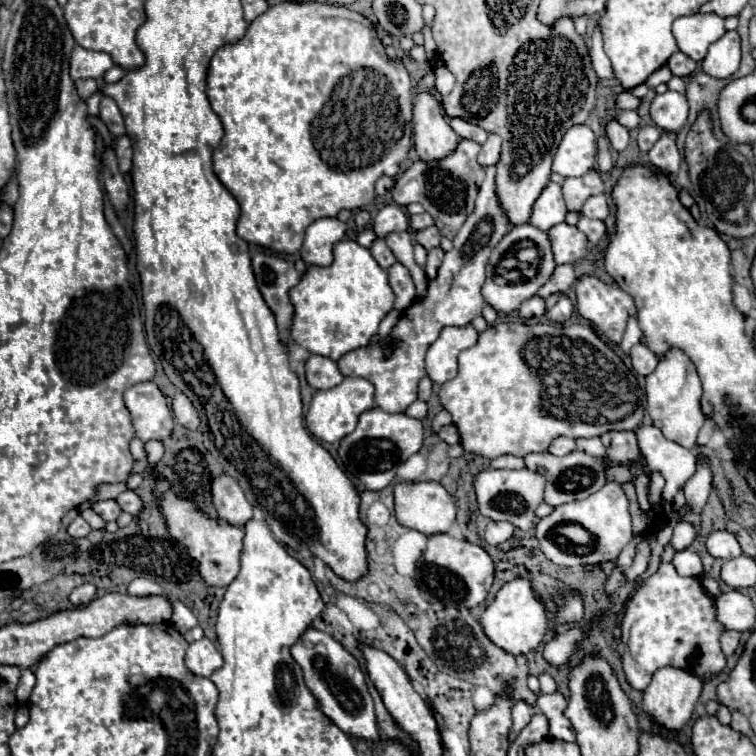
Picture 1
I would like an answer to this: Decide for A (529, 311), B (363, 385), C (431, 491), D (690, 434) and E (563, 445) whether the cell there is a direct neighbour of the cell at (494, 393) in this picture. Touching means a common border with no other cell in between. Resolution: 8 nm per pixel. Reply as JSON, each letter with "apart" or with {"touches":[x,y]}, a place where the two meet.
{"A":{"touches":[530,321]},"B":"apart","C":"apart","D":{"touches":[644,402]},"E":{"touches":[559,436]}}

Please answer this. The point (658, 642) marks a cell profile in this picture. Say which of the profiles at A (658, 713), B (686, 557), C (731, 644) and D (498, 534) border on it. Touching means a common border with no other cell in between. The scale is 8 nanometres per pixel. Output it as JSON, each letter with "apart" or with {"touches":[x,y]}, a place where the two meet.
{"A":{"touches":[675,668]},"B":{"touches":[678,572]},"C":{"touches":[720,644]},"D":"apart"}

